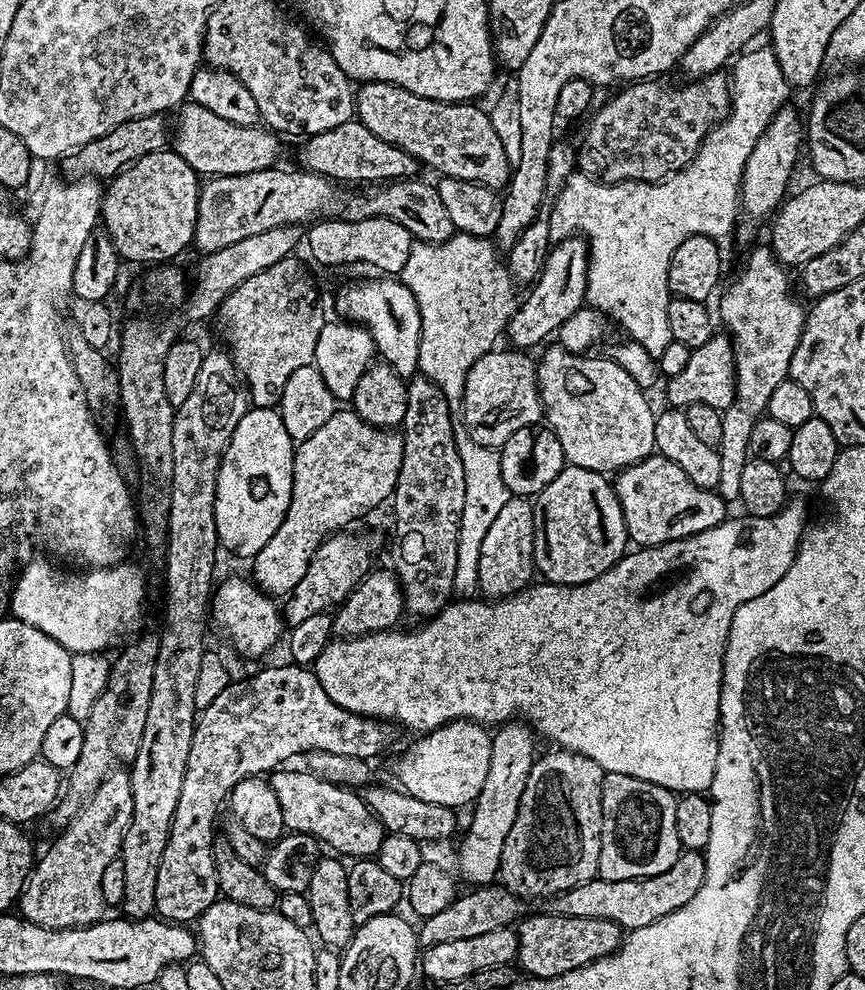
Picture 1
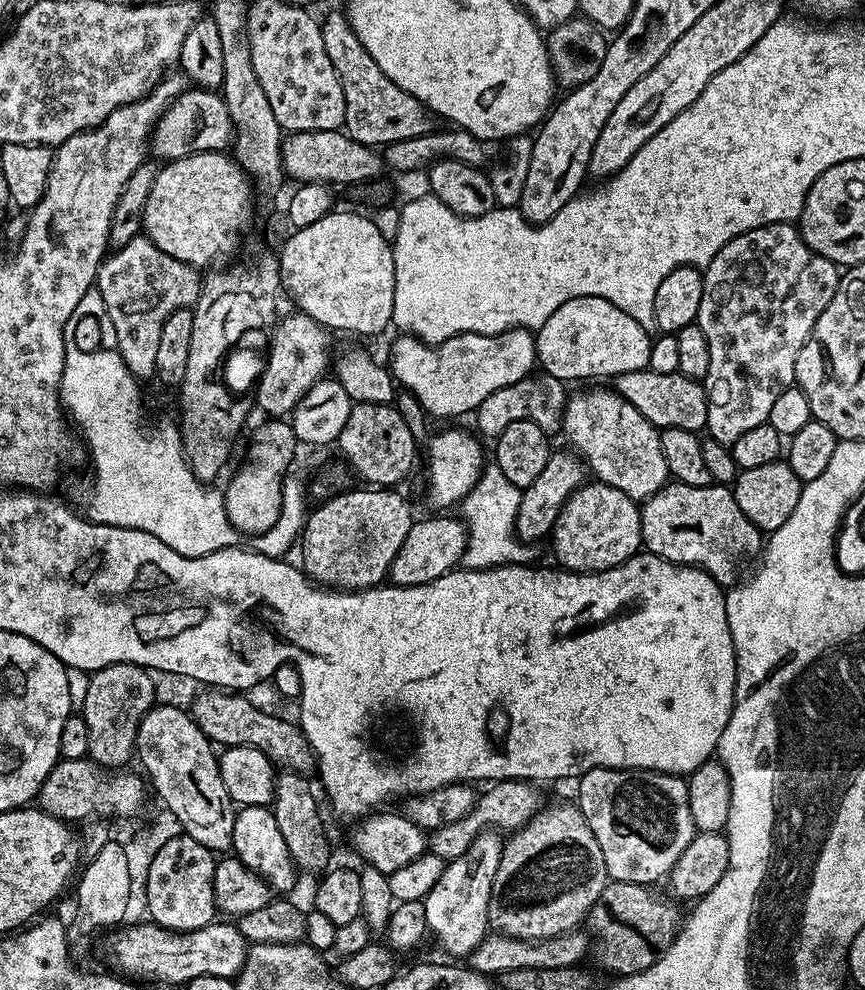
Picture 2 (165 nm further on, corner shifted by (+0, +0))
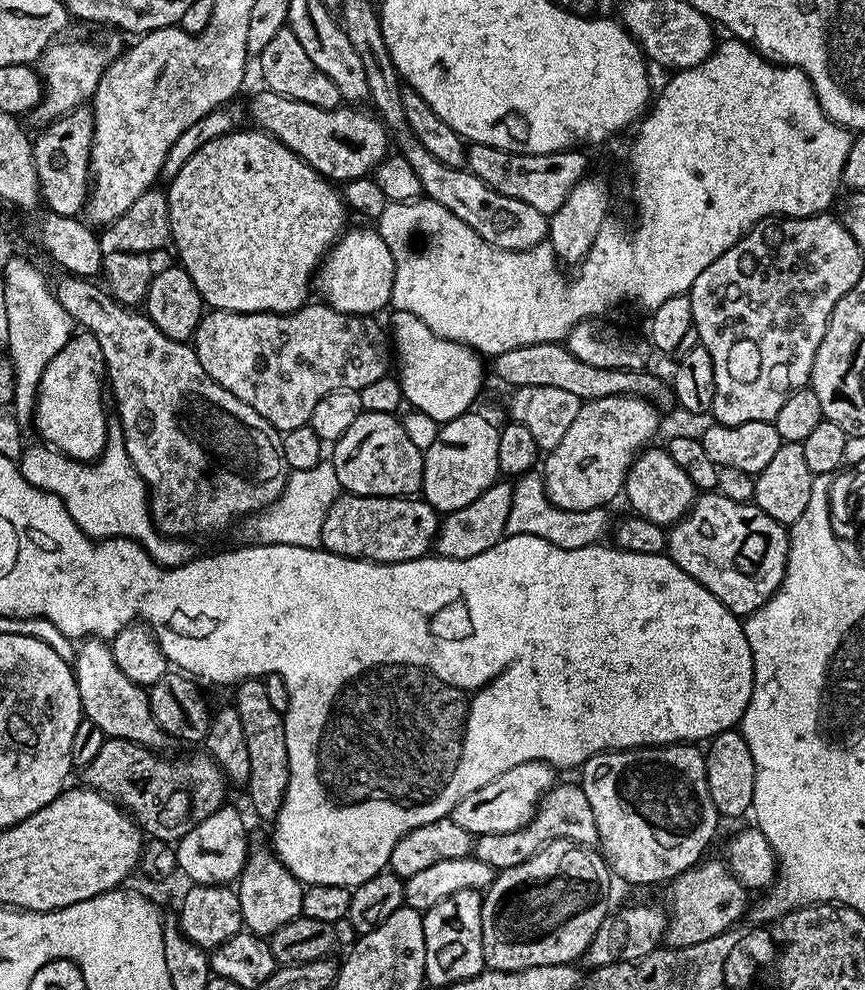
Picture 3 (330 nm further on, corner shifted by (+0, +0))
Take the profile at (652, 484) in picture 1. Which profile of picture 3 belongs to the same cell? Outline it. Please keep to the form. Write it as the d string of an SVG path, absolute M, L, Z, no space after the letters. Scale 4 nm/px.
M713 490L697 495L688 513L667 529L666 555L683 572L690 574L690 578L710 590L710 594L714 594L714 598L718 598L718 602L726 606L726 610L730 610L735 616L747 618L758 611L774 593L780 591L788 561L788 533L789 529L774 522L770 514L762 514L755 502L730 502L730 498Z

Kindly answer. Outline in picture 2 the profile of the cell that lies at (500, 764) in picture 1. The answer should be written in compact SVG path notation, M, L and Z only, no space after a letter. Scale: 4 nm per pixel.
M495 830L478 834L466 854L458 854L458 858L445 863L442 878L438 878L430 894L423 899L428 931L433 937L436 935L437 942L452 955L449 957L471 957L472 951L489 935L490 894L494 874L498 874L498 862L502 862L504 846L501 833Z

